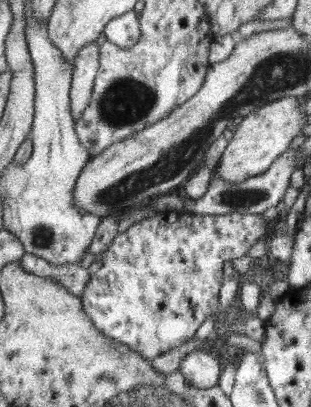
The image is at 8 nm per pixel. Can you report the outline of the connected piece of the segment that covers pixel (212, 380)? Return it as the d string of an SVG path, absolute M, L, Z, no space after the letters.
M197 351L185 358L179 372L185 374L199 389L213 388L220 382L221 362L213 352Z

